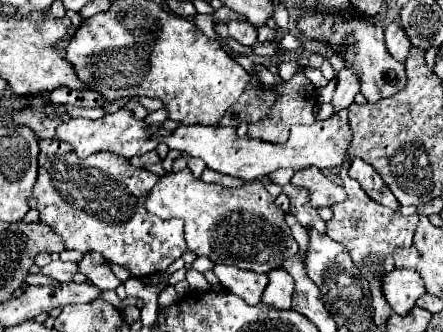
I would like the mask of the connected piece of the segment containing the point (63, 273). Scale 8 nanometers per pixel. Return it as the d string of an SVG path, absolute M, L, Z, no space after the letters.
M57 259L57 261L51 261L49 265L45 265L45 267L41 267L41 273L43 275L47 275L47 277L53 277L53 279L57 279L57 281L61 281L61 283L71 283L73 281L73 275L77 273L79 269L77 269L77 263L71 263L71 261L61 261L61 259Z

